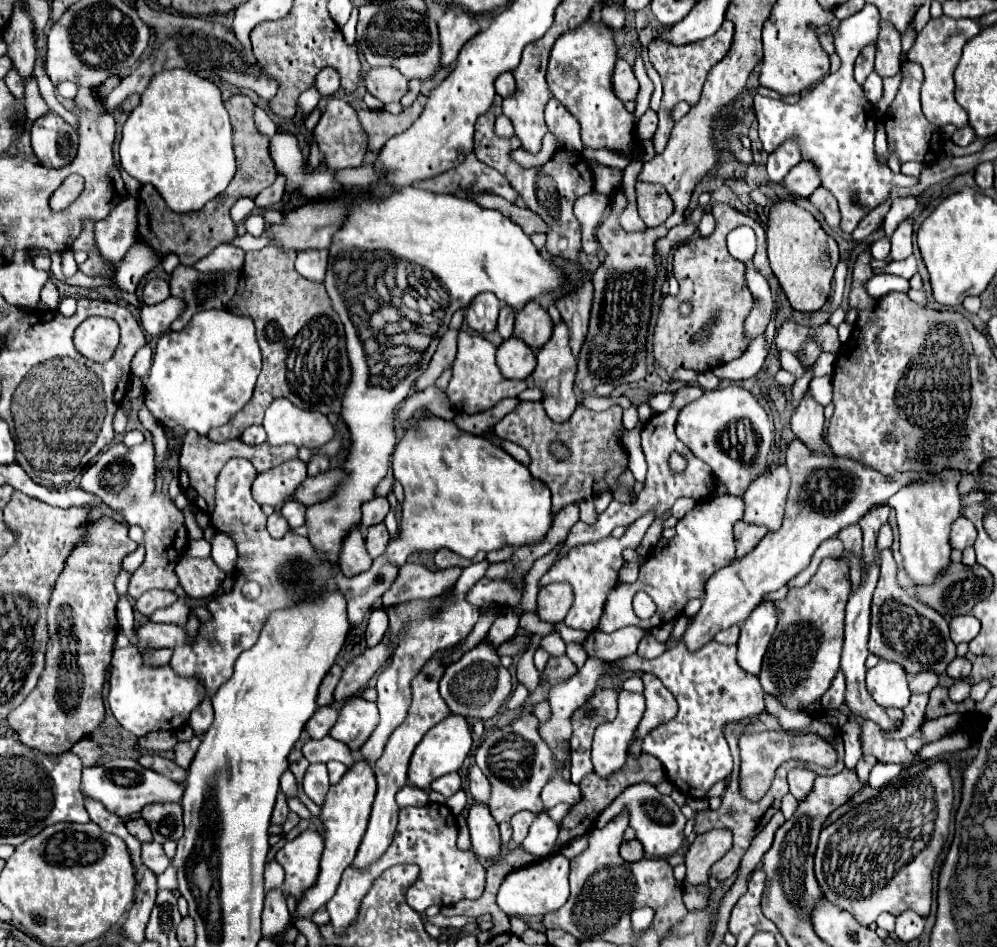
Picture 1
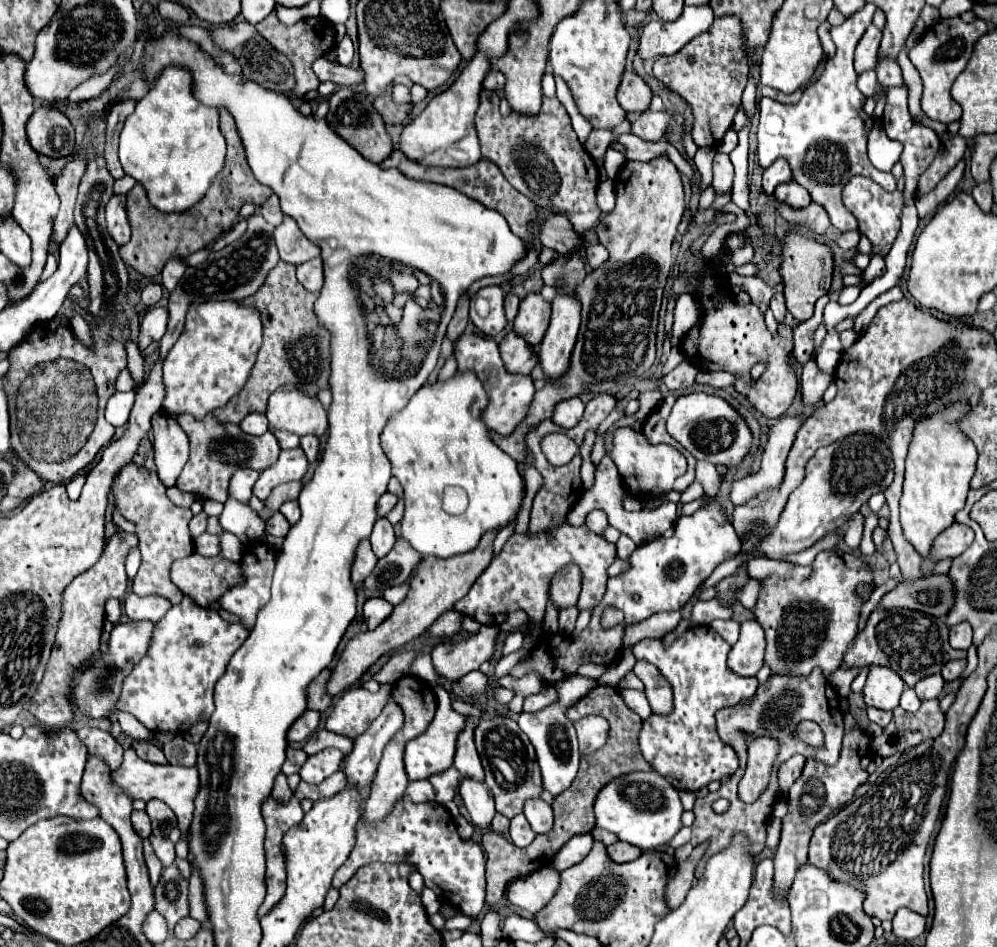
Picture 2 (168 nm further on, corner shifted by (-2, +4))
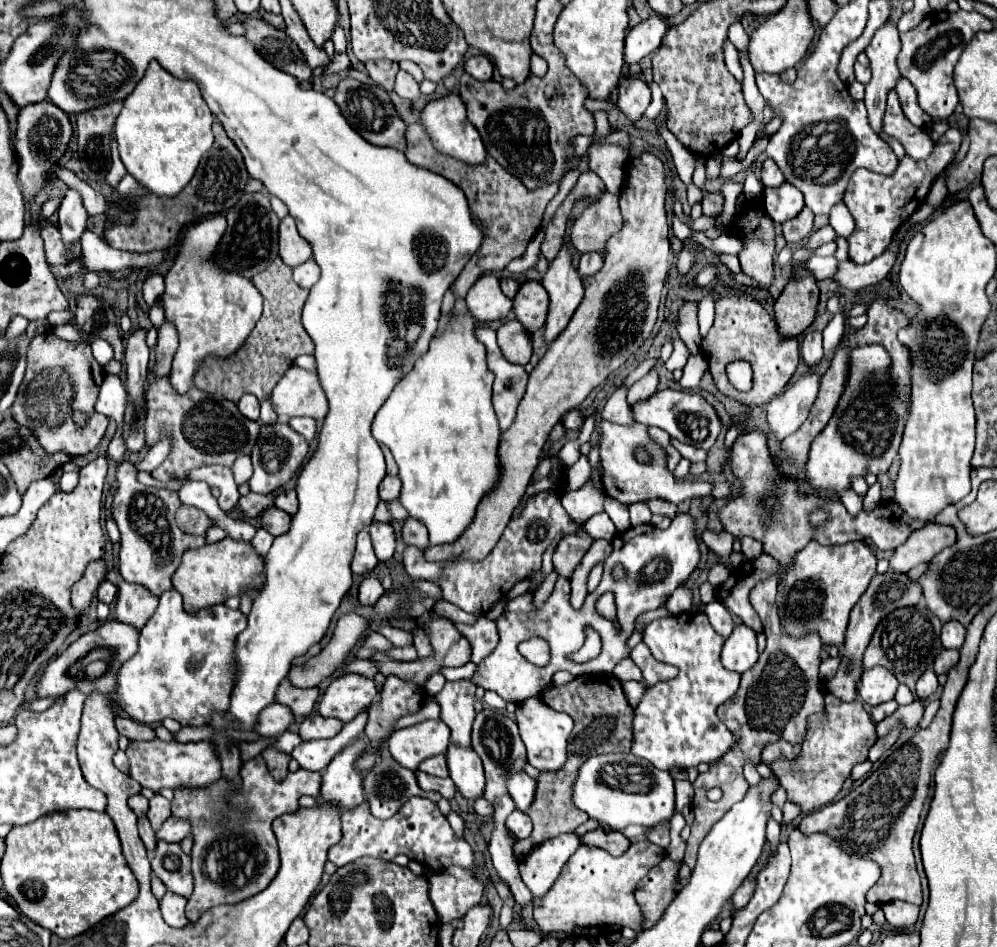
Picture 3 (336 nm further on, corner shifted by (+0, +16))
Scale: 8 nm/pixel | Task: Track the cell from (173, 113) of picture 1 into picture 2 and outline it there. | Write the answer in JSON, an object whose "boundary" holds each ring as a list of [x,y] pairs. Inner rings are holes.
{"boundary":[[[170,66],[170,68],[162,70],[162,74],[158,76],[158,80],[152,84],[150,92],[148,92],[148,94],[146,94],[146,96],[136,104],[136,110],[126,118],[124,128],[122,128],[122,132],[120,132],[120,164],[122,164],[124,172],[126,172],[128,176],[132,176],[138,184],[144,186],[150,204],[156,206],[156,208],[162,210],[162,212],[184,212],[184,210],[192,208],[194,204],[198,204],[198,202],[202,200],[202,196],[206,194],[206,190],[208,190],[210,180],[212,180],[212,178],[222,170],[224,156],[226,156],[226,140],[224,140],[224,136],[222,136],[222,132],[220,132],[220,128],[218,128],[218,110],[214,110],[214,108],[206,108],[204,104],[200,104],[198,100],[194,100],[190,80],[192,80],[192,76],[190,76],[190,72],[184,70],[184,68]]]}

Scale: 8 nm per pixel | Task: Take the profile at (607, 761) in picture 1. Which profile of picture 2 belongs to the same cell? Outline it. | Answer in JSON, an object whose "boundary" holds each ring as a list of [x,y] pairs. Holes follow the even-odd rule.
{"boundary":[[[622,690],[622,698],[624,698],[626,706],[632,712],[636,712],[642,720],[646,720],[652,714],[650,704],[648,704],[648,698],[646,698],[644,692],[640,692],[640,690]]]}

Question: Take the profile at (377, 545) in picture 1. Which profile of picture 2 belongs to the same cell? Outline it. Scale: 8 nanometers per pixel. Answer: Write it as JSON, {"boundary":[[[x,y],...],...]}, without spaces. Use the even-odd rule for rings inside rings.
{"boundary":[[[378,518],[378,522],[374,524],[370,542],[372,542],[372,550],[374,550],[374,554],[376,554],[378,558],[386,556],[386,552],[392,550],[394,542],[396,542],[396,536],[394,536],[392,524],[390,524],[386,518]]]}

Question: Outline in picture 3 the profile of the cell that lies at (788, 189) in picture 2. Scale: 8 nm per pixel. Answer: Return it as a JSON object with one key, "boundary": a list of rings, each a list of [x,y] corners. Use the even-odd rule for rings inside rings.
{"boundary":[[[784,182],[780,188],[766,188],[764,190],[764,210],[774,222],[786,222],[794,218],[804,208],[804,198],[800,196],[798,188]]]}

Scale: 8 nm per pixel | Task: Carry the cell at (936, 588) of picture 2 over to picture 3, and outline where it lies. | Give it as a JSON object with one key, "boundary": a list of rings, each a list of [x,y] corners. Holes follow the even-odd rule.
{"boundary":[[[886,572],[886,574],[876,574],[868,586],[868,590],[862,594],[862,598],[858,600],[858,604],[852,608],[850,612],[850,624],[846,630],[846,642],[840,650],[842,654],[842,664],[836,672],[836,676],[832,680],[826,682],[826,690],[832,692],[836,698],[844,700],[844,702],[852,702],[856,698],[856,688],[860,682],[860,676],[864,672],[862,668],[862,654],[870,642],[870,636],[876,628],[876,624],[890,614],[892,610],[900,608],[900,606],[916,606],[924,600],[924,594],[920,592],[920,582],[912,580],[908,574],[896,574],[896,572]]]}

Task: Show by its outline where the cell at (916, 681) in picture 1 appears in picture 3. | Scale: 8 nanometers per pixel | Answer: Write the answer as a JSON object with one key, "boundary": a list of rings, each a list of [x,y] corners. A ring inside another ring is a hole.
{"boundary":[[[932,670],[924,672],[924,676],[920,676],[920,680],[916,682],[916,694],[918,694],[922,700],[926,700],[926,698],[930,698],[936,690],[938,690],[938,676],[936,676]]]}

